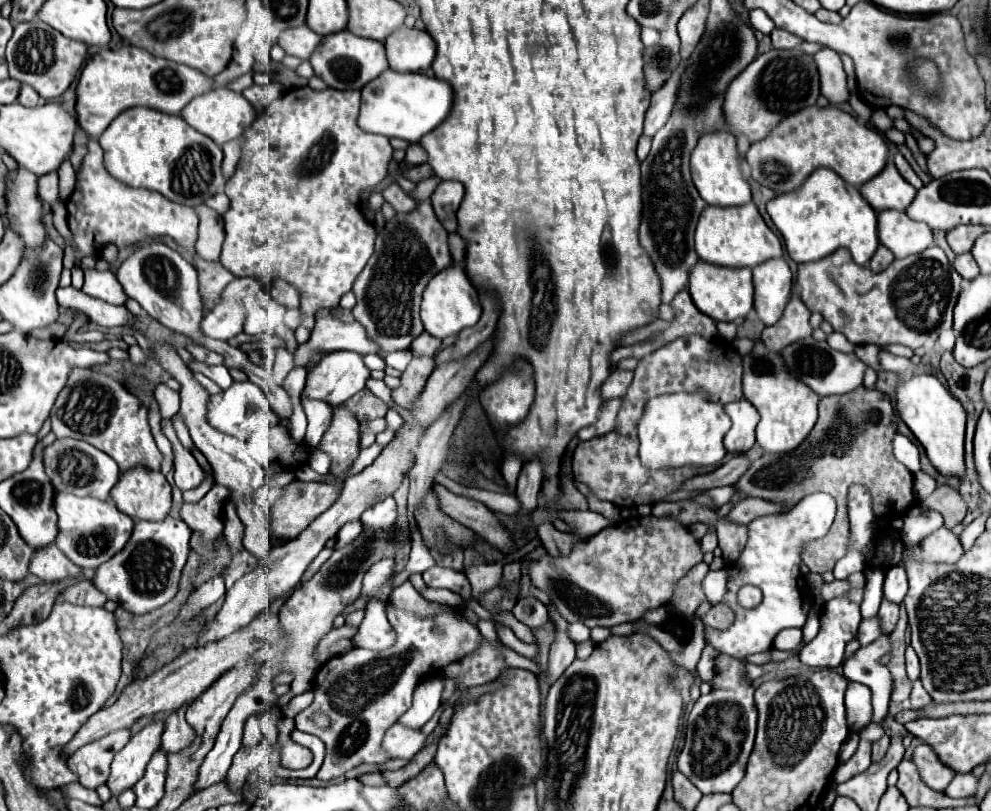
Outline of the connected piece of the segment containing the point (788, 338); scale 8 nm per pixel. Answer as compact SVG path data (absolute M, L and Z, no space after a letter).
M793 286L793 296L791 296L779 324L765 328L761 342L765 344L767 350L779 352L779 348L783 348L783 344L791 344L795 340L801 340L803 336L811 336L813 326L809 324L809 316L811 316L811 312L807 310L805 302L801 300L799 288Z

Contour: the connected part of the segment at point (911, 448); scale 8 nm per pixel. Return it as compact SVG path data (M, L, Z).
M895 434L893 438L893 456L903 464L907 466L911 472L917 472L919 470L919 450L917 446L905 438L903 434Z

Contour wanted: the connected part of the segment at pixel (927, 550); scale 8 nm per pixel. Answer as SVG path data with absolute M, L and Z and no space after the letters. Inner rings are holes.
M943 526L923 542L923 548L915 550L915 556L921 560L931 560L939 564L955 562L963 556L963 546L959 542L959 536Z

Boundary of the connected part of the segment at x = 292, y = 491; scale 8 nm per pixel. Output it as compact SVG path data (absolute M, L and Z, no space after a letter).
M293 480L285 486L285 494L275 502L271 532L285 540L293 540L337 498L339 492L325 482Z

